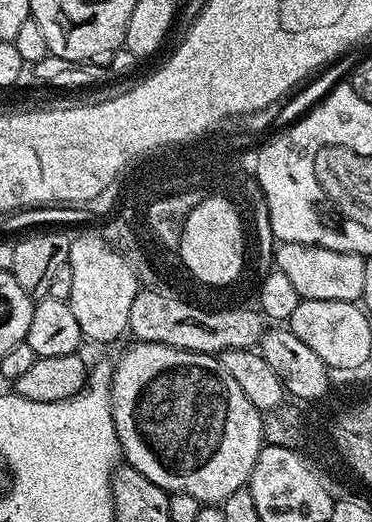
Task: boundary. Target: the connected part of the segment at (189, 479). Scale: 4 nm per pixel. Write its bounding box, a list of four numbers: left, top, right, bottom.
[111,342,265,505]

